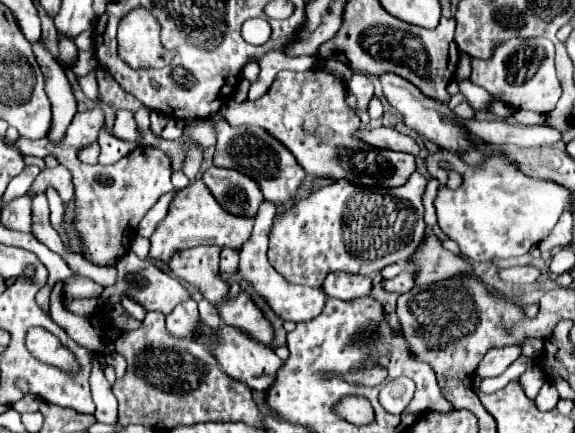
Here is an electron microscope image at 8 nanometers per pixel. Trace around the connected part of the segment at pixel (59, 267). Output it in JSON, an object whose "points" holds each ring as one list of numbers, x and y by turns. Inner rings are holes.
{"points":[[37,241,37,245,31,247,31,251,33,251,33,253,35,253,43,263,45,263,45,267,49,269,47,282,39,291,39,295,37,295,37,303,43,305,43,307,47,309,47,307,49,307,50,294,55,283,57,283,57,281,71,279,71,277,75,277,75,273,69,269,69,265,67,265,67,263,65,263,57,253,49,251,43,243]]}

